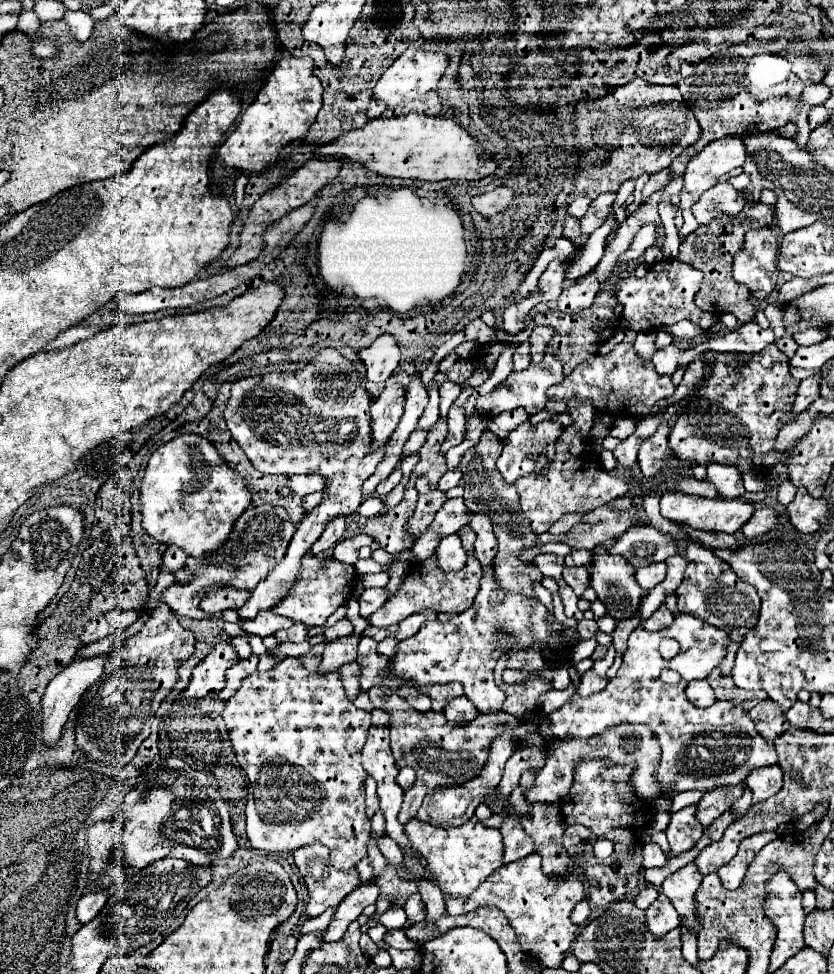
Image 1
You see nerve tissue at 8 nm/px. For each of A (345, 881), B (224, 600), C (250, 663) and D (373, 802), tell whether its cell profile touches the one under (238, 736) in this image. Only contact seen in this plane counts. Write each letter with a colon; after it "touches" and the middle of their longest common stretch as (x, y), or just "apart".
A: touches (328, 855)
B: apart
C: touches (240, 684)
D: touches (365, 797)

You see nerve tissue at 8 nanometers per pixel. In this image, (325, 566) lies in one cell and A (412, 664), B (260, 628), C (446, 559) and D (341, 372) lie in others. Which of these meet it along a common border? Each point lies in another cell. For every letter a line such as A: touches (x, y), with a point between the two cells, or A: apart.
A: apart
B: touches (282, 615)
C: apart
D: touches (292, 582)

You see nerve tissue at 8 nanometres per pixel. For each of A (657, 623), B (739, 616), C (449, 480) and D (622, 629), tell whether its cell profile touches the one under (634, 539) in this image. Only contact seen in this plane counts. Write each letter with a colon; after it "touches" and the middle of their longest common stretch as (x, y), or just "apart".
A: apart
B: touches (666, 534)
C: apart
D: apart

